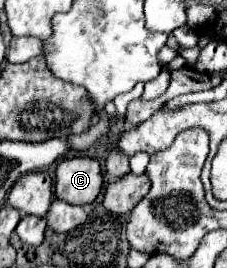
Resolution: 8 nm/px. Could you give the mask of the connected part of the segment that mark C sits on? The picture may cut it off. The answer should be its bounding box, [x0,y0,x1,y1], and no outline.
[55,157,103,205]

